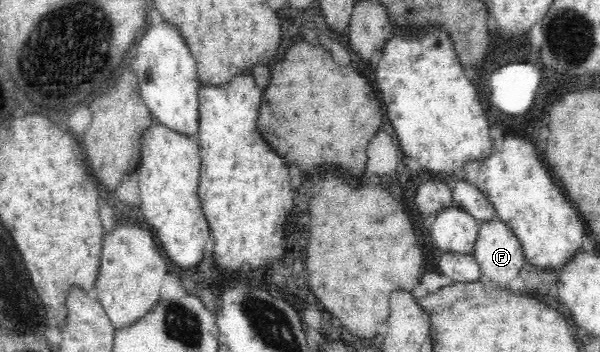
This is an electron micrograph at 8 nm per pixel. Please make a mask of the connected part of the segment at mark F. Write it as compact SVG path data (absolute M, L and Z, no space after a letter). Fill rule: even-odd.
M498 218L481 224L472 255L479 263L481 276L499 286L518 282L526 263L515 234Z

